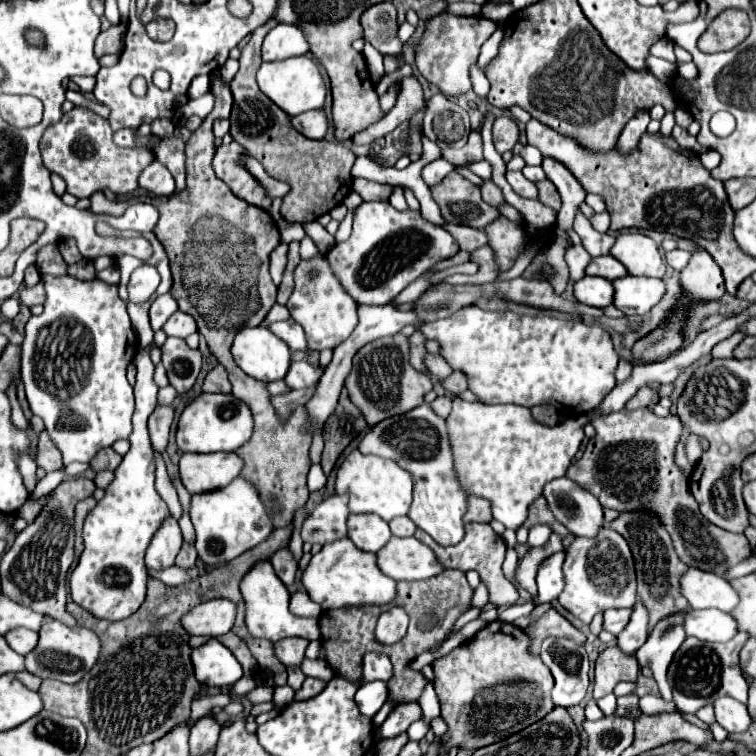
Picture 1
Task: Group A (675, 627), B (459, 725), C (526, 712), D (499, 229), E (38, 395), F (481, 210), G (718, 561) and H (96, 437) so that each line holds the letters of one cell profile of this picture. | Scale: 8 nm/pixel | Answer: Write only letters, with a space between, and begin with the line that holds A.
A
B C
D
E H
F
G

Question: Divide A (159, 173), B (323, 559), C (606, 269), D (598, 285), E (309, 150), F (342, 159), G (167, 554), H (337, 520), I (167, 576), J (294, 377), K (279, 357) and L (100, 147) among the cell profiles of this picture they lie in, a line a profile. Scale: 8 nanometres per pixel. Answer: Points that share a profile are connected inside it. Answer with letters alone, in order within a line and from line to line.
A
B
C
D
E F
G
H
I
J
K
L

